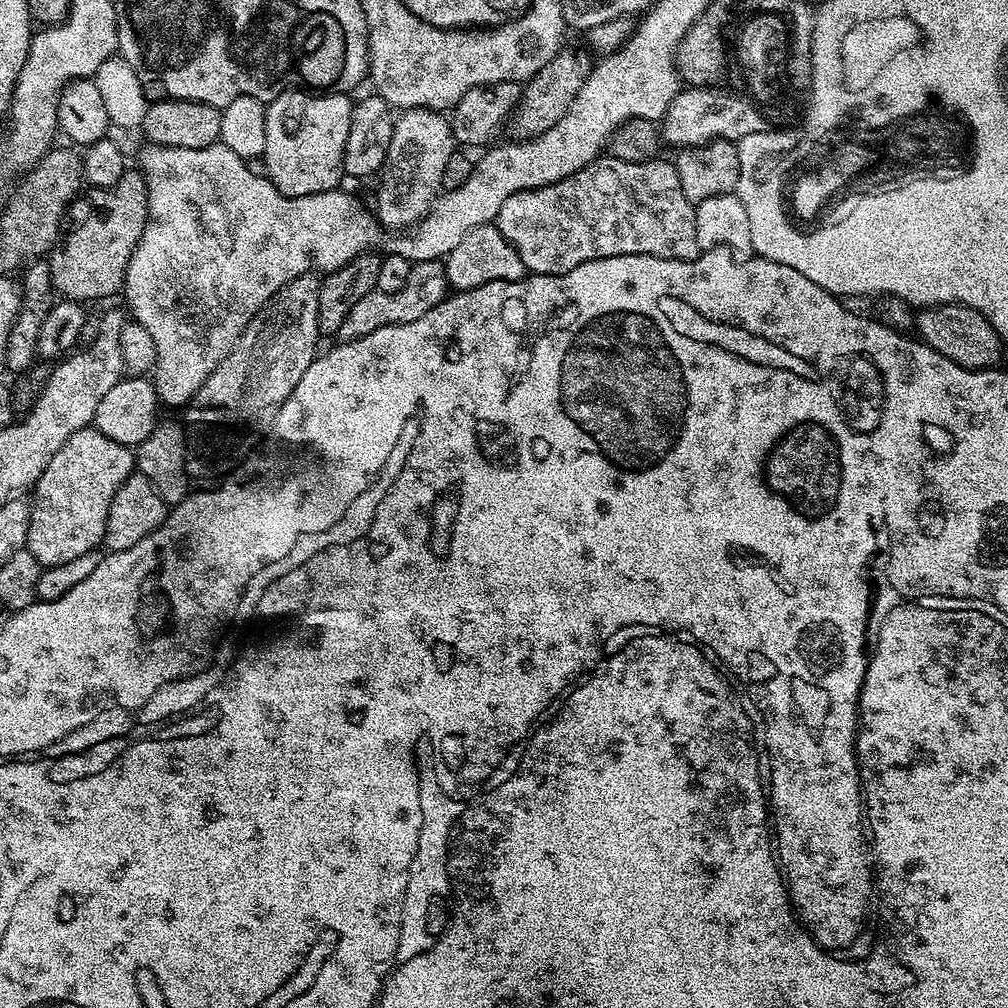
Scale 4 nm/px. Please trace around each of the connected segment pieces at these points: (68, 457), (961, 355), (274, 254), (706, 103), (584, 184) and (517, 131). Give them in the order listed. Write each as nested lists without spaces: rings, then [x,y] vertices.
[[[89,426],[70,434],[70,438],[50,458],[50,466],[36,479],[34,491],[30,496],[32,513],[30,514],[30,530],[26,547],[44,568],[53,568],[62,562],[71,562],[73,558],[82,558],[82,554],[97,551],[101,547],[106,518],[110,514],[110,502],[114,502],[114,494],[118,494],[118,486],[126,482],[136,468],[136,457],[133,449],[126,444],[119,444],[106,434],[102,434],[95,426]]]
[[[934,304],[921,307],[914,316],[914,332],[928,347],[963,368],[991,368],[1001,363],[1002,337],[986,318],[982,318],[982,314],[978,314],[978,310],[970,306]]]
[[[219,142],[206,146],[202,150],[182,150],[181,148],[167,148],[157,144],[148,144],[145,152],[140,156],[139,171],[144,174],[146,190],[148,191],[148,221],[142,230],[142,238],[130,258],[130,266],[126,266],[124,275],[124,287],[122,296],[128,299],[127,311],[132,311],[131,319],[137,324],[146,326],[150,338],[154,338],[154,350],[156,351],[156,366],[152,369],[151,379],[156,379],[156,396],[164,404],[172,408],[183,409],[192,401],[194,394],[210,378],[210,374],[225,360],[234,350],[234,346],[240,341],[240,336],[250,326],[250,322],[260,313],[261,308],[271,300],[278,290],[282,290],[294,278],[307,276],[313,270],[320,274],[337,272],[346,262],[358,258],[369,250],[379,249],[383,242],[385,229],[371,211],[360,208],[360,204],[345,190],[333,190],[319,192],[309,196],[284,196],[273,186],[268,177],[251,175],[242,157],[234,154],[225,144]]]
[[[685,87],[670,102],[668,112],[662,121],[662,140],[665,145],[673,144],[673,149],[693,148],[708,144],[712,140],[739,142],[746,134],[763,132],[762,116],[757,115],[756,107],[743,102],[740,94],[731,96],[728,92],[716,92],[715,87]]]
[[[611,154],[550,186],[510,194],[494,221],[518,250],[525,269],[537,276],[561,276],[586,262],[615,256],[657,256],[696,260],[701,251],[694,234],[693,201],[682,194],[671,159],[626,162]]]
[[[561,47],[560,53],[550,58],[550,62],[546,62],[546,66],[542,66],[542,70],[538,70],[538,74],[534,74],[532,79],[523,85],[520,101],[510,117],[510,128],[512,124],[512,132],[516,135],[513,137],[517,141],[533,140],[550,130],[550,126],[554,126],[554,122],[558,122],[558,118],[562,118],[562,114],[570,110],[578,90],[582,90],[582,82],[586,82],[586,78],[592,73],[593,57],[587,51],[579,52],[576,48],[568,47]]]

